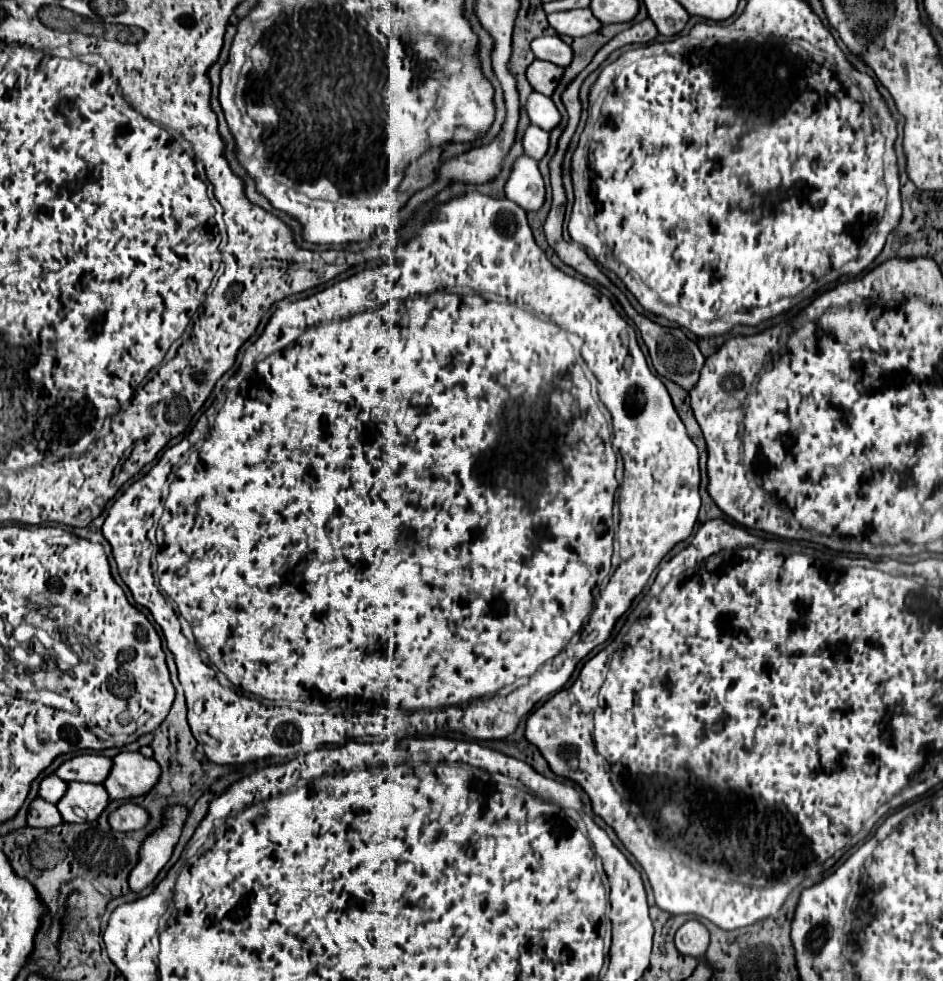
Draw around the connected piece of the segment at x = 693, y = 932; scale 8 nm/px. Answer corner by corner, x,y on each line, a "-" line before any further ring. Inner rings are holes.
691,919
691,921
683,923
677,929
675,947
679,949
679,953
691,955
691,957
697,957
699,959
705,953
707,945
709,945
709,931
699,921

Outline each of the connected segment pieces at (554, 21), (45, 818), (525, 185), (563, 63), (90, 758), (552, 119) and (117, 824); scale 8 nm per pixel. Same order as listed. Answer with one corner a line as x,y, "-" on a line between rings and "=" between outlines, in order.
573,9
573,11
557,11
547,15
549,25
559,35
571,35
571,37
583,37
601,27
601,23
593,17
591,9
=
37,797
37,799
31,801
31,805
27,809
27,823
31,827
49,829
49,827
55,827
55,825
63,823
63,819
61,819
61,815
59,815
59,811
53,803
47,803
45,799
=
527,155
515,159
511,175
505,183
505,197
515,201
525,211
537,211
543,205
545,185
535,159
529,159
=
545,35
545,37
533,39
531,51
535,53
537,59
551,61
559,67
567,67
571,63
571,57
573,57
571,47
567,43
563,43
559,35
=
87,753
87,755
77,755
63,765
57,767
55,775
61,777
63,781
83,781
83,783
103,783
111,769
111,759
105,755
97,753
=
533,91
527,97
525,111
527,111
531,123
537,123
537,127
541,127
543,131
551,131
561,121
561,115
559,115
557,107
553,105
551,97
541,95
537,91
=
123,803
109,813
109,825
113,831
133,831
147,823
147,811
135,803

